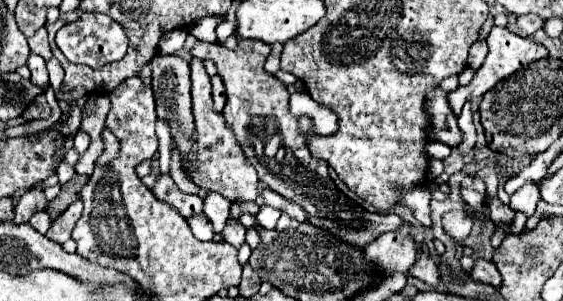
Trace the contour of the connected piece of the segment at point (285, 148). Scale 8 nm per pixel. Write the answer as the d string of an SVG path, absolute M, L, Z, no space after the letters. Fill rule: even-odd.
M244 40L242 50L228 50L220 44L196 42L192 56L200 60L212 60L216 64L218 76L226 86L226 106L222 110L226 124L236 134L238 144L242 146L250 164L254 164L258 178L268 184L274 192L282 194L290 202L302 206L308 212L308 222L332 232L340 240L364 248L380 232L388 232L402 224L402 218L396 214L374 214L356 206L352 200L346 200L342 192L336 190L328 174L328 164L312 158L306 148L306 138L300 132L298 118L290 114L290 94L286 84L276 76L264 70L264 62L270 54L270 46L262 40ZM302 170L312 174L312 180L300 178Z

